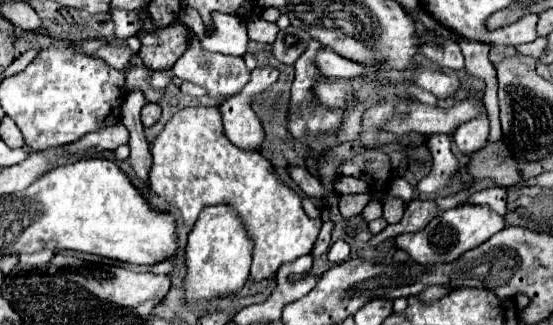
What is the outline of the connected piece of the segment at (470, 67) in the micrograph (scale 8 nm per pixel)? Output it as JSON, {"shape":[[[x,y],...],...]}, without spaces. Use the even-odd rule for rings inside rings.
{"shape":[[[459,38],[461,52],[465,56],[465,70],[471,76],[481,78],[487,84],[485,90],[485,102],[491,102],[497,99],[497,78],[495,78],[495,68],[491,66],[487,54],[489,54],[489,44],[483,42],[471,42],[465,38]]]}

